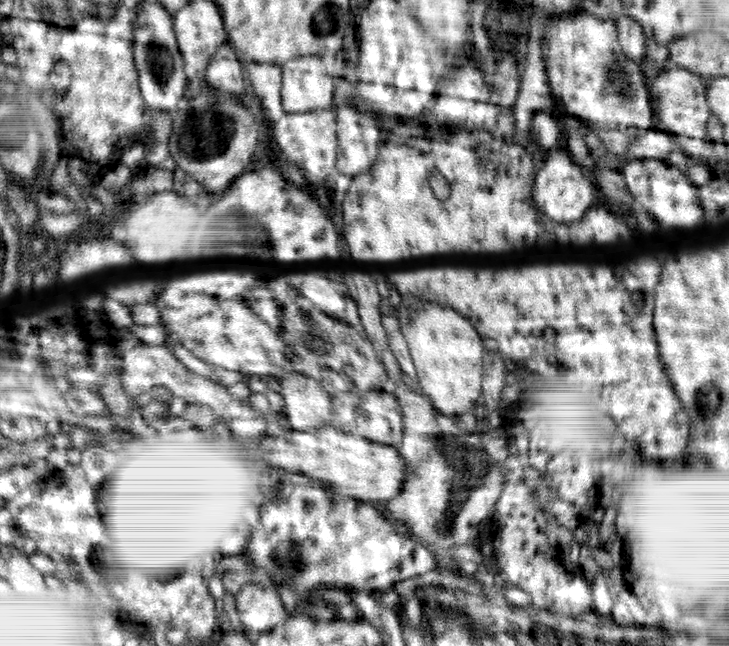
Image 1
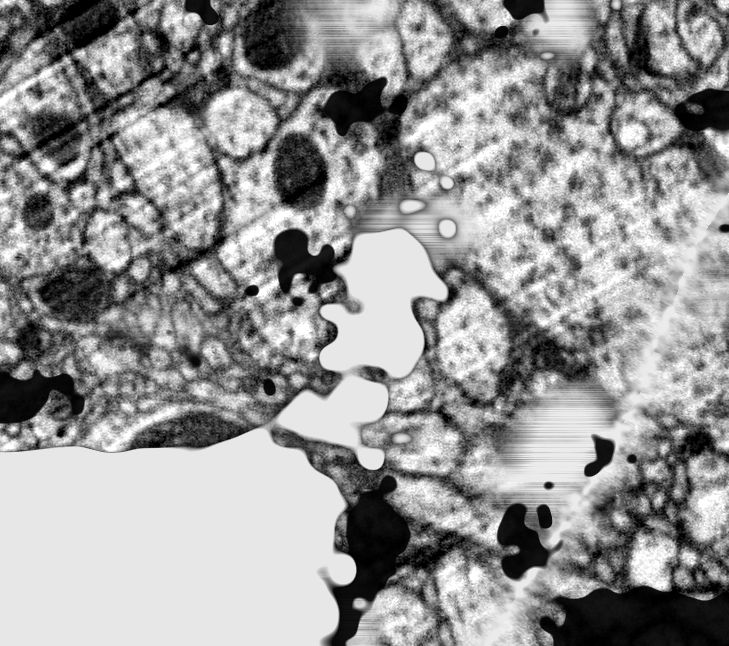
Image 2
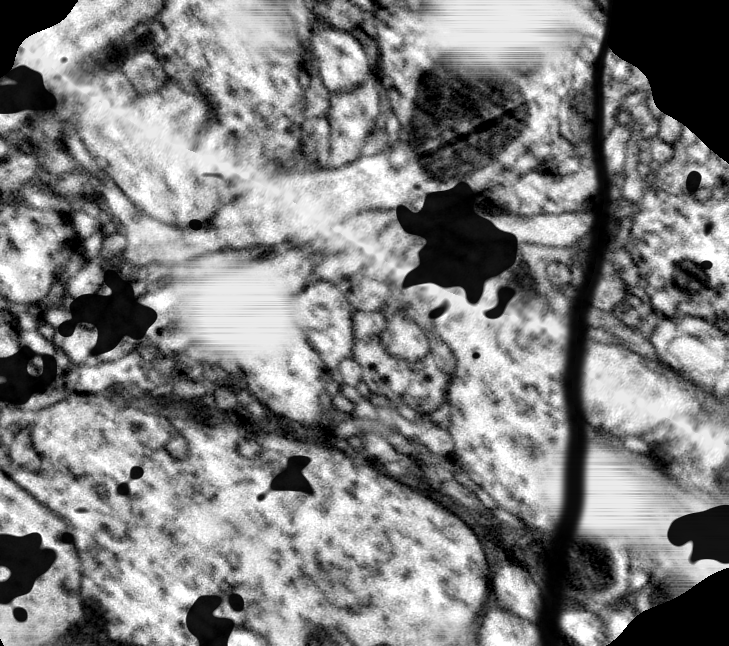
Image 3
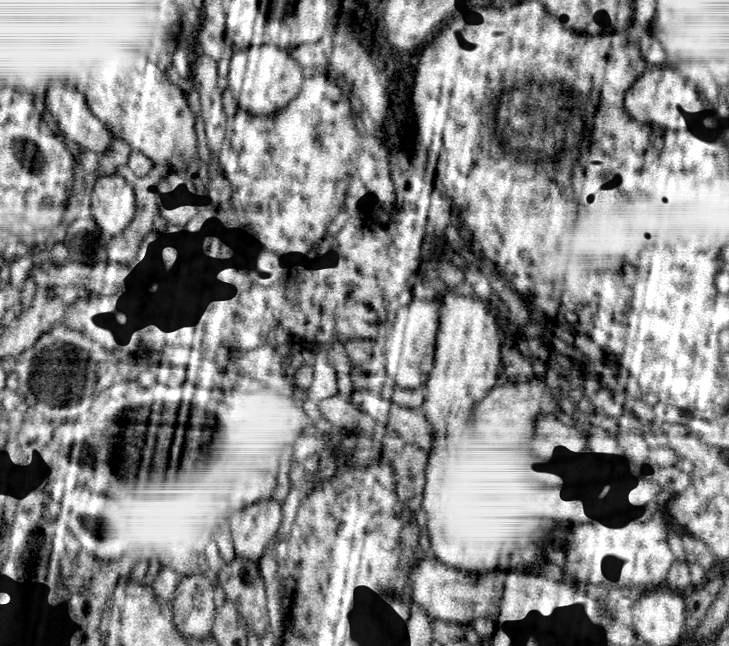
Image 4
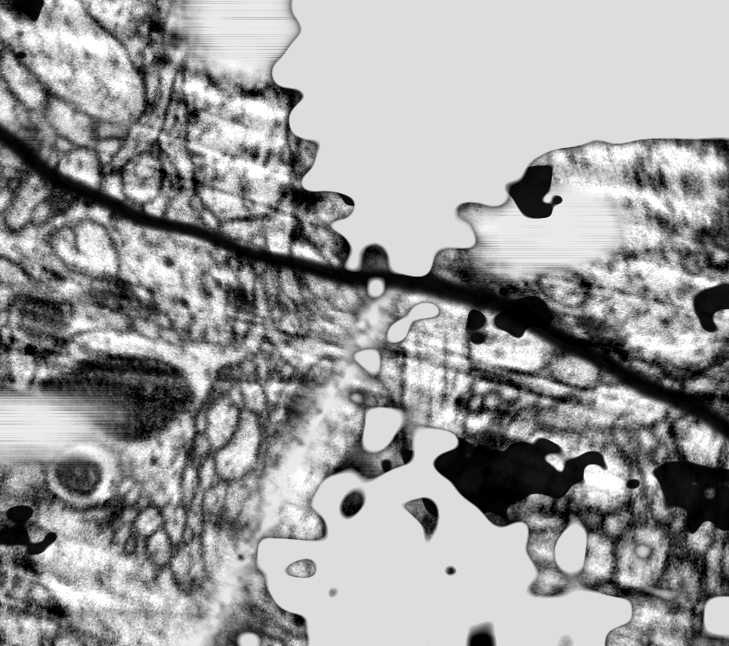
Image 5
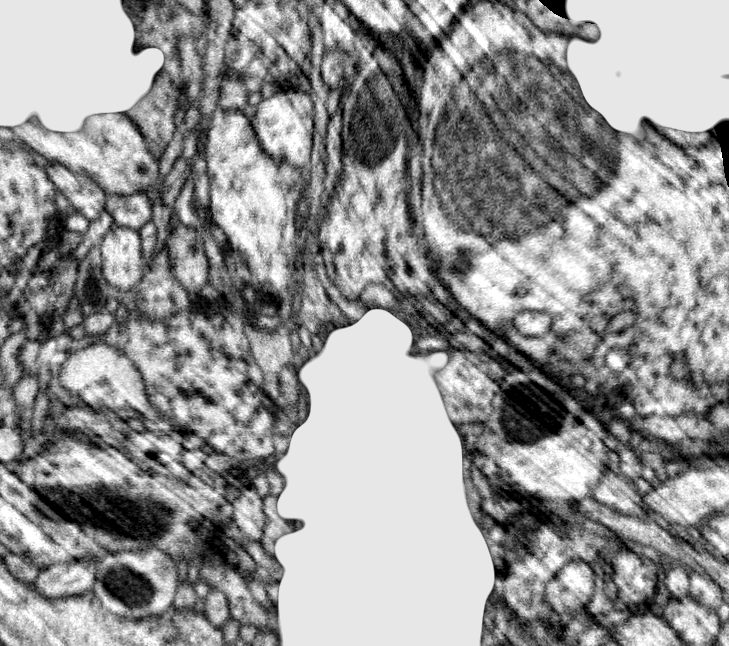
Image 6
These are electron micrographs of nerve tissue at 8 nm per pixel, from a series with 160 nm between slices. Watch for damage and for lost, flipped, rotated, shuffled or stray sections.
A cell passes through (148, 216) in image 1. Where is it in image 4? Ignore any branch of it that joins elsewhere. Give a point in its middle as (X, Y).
(265, 80)

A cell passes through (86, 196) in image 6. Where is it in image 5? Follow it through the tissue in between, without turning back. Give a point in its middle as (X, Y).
(31, 92)

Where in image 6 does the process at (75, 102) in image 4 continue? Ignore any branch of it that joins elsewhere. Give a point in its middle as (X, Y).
(134, 211)

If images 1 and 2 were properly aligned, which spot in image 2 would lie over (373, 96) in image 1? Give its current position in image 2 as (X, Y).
(445, 30)

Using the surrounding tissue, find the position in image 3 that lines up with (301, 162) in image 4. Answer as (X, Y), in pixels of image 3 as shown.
(529, 436)

